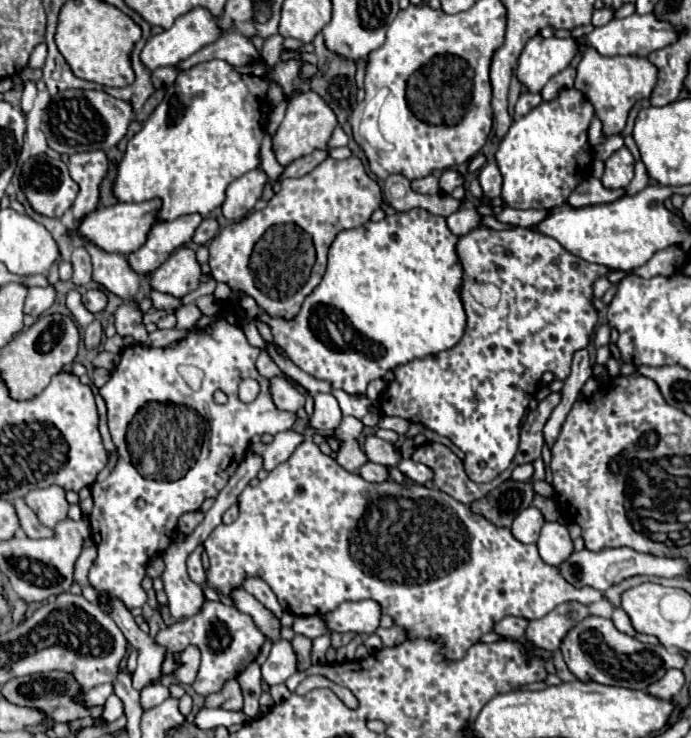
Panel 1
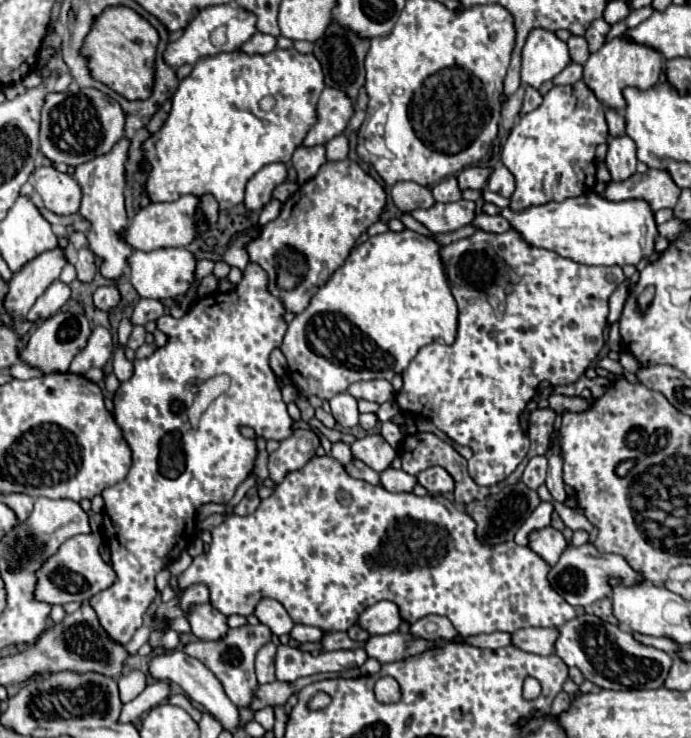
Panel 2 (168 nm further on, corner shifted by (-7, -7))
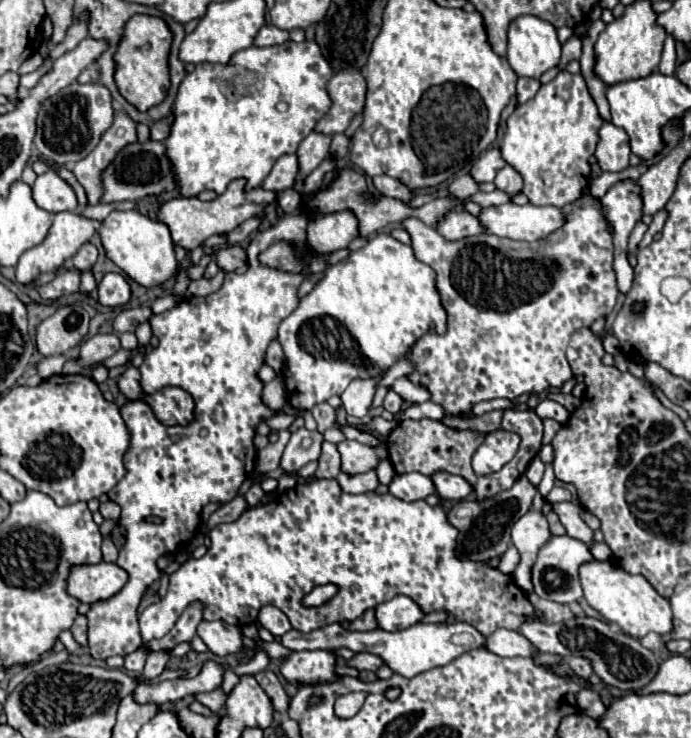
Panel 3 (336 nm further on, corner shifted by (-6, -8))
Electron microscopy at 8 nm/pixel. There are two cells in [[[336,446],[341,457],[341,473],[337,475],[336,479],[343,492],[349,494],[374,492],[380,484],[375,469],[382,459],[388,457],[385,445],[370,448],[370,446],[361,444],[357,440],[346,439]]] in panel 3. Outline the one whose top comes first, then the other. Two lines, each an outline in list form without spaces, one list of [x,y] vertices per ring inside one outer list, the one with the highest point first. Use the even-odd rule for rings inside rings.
[[[346,439],[336,444],[336,446],[341,457],[341,473],[345,473],[349,476],[355,476],[363,472],[374,470],[378,467],[382,459],[388,457],[385,445],[370,448],[370,446],[361,444],[361,442],[357,442],[357,440]]]
[[[374,469],[355,476],[340,473],[336,477],[337,483],[339,483],[339,486],[342,488],[343,492],[349,494],[374,492],[380,484],[375,471],[376,470]]]

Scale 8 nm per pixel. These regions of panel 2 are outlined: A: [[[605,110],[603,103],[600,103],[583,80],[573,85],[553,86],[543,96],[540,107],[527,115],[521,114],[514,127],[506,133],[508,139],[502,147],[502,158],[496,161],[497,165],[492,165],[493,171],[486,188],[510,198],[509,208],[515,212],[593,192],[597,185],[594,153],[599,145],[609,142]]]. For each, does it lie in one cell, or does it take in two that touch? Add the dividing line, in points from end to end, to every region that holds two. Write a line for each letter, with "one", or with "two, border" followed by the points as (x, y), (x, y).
A: two, border (498, 160), (513, 176), (514, 189), (509, 197)

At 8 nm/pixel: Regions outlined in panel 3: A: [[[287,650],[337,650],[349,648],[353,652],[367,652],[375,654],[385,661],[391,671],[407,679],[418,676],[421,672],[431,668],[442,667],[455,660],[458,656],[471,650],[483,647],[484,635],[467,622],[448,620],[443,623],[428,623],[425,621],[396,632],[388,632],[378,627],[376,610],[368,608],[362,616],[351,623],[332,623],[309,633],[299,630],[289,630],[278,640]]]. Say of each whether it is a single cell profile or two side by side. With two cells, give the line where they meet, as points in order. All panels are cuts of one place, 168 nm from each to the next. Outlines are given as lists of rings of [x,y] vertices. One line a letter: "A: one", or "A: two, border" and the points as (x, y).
A: two, border (346, 625), (348, 629), (358, 631), (375, 629), (377, 626)

